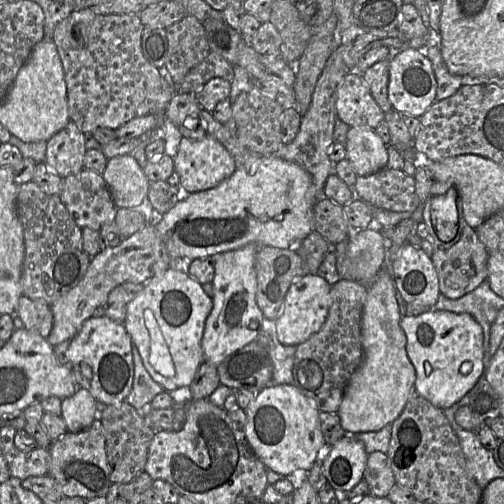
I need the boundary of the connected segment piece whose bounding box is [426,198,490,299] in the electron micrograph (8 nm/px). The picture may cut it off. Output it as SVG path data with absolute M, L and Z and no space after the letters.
M459 198L456 208L459 218L457 236L450 242L443 242L438 238L434 227L428 227L429 236L426 239L432 246L430 258L437 271L440 293L449 299L458 299L487 280L487 260L490 255L479 240L476 229L471 228L465 221L462 203Z

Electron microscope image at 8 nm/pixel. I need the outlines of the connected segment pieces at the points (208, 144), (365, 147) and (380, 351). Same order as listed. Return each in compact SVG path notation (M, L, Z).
M182 138L174 159L180 186L189 193L218 186L237 169L235 159L215 138Z
M350 127L346 135L345 148L346 160L359 176L373 174L387 165L386 145L373 130Z
M387 263L384 271L368 285L361 318L362 361L348 382L338 410L347 434L378 431L391 425L415 393L416 372L406 351L407 338L400 326L402 315L397 295Z

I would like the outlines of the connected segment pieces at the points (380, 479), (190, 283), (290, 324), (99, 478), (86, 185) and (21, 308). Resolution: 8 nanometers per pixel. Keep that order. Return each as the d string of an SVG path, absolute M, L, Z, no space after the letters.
M375 451L368 454L363 480L368 484L369 495L388 496L396 480L386 453Z
M168 269L154 275L127 305L124 327L143 365L164 391L186 393L203 362L201 340L213 301L185 270Z
M317 274L298 277L289 287L281 314L275 320L277 338L280 343L298 346L324 325L331 305L331 286Z
M96 418L88 428L80 432L67 431L59 439L52 442L49 474L64 496L78 496L86 500L106 496L112 482L104 430L99 418Z
M84 168L74 175L63 178L62 189L58 196L70 216L81 228L91 228L99 231L103 225L115 221L118 207L113 201L102 173Z
M21 295L16 316L19 317L25 329L47 338L53 328L54 317L50 306L45 301L32 300Z

